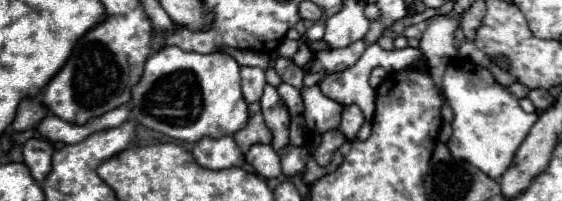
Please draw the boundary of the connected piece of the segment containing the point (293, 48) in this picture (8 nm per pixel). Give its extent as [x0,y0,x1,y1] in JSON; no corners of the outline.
[279,38,299,58]

